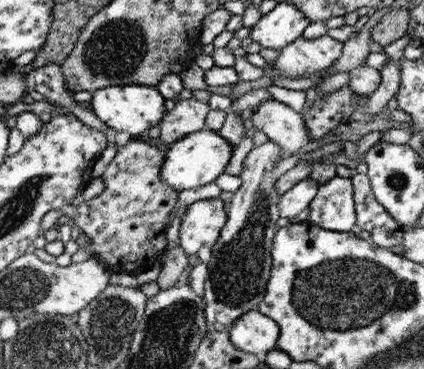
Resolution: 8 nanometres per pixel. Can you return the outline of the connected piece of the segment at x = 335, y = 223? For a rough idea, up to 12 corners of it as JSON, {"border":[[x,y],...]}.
{"border":[[352,178],[319,184],[307,221],[349,232],[356,223]]}

